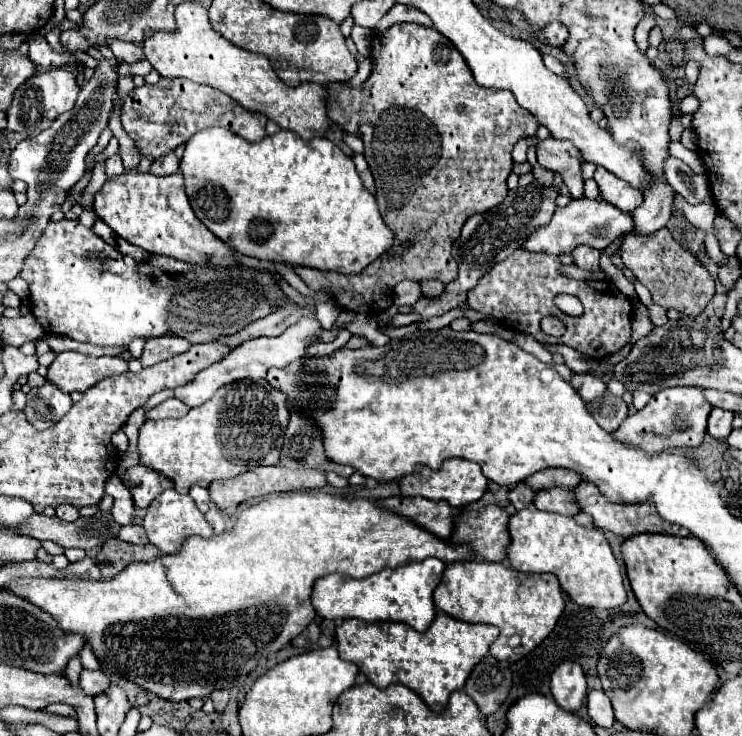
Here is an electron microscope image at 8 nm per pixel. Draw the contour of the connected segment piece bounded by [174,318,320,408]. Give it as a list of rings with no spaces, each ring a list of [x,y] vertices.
[[[300,318],[294,326],[290,326],[284,334],[276,336],[276,338],[268,338],[268,336],[260,336],[260,338],[254,338],[254,340],[248,340],[244,344],[240,344],[238,348],[230,350],[220,362],[214,362],[212,366],[200,370],[200,374],[196,374],[196,378],[184,386],[178,386],[174,390],[174,396],[176,398],[182,398],[182,402],[188,406],[188,408],[196,408],[200,404],[204,404],[208,398],[214,396],[214,392],[230,382],[236,382],[236,380],[260,380],[266,376],[268,368],[276,366],[276,368],[284,368],[288,366],[290,362],[294,362],[296,358],[302,358],[302,354],[306,352],[310,340],[318,334],[320,330],[320,322],[314,320],[314,318]]]

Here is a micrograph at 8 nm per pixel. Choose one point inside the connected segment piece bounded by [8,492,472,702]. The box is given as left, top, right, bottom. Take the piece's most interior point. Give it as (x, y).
(186, 625)

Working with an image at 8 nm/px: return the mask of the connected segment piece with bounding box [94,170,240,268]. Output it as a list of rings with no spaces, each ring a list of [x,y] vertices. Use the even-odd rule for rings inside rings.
[[[138,170],[124,172],[118,180],[106,182],[102,186],[102,190],[94,198],[94,212],[118,236],[122,236],[124,240],[128,240],[134,246],[148,250],[150,254],[170,256],[170,258],[184,260],[184,262],[190,262],[190,264],[208,264],[210,262],[210,266],[214,266],[214,268],[218,268],[218,266],[240,266],[240,262],[234,256],[234,252],[230,250],[230,246],[220,242],[220,238],[216,238],[210,230],[204,230],[204,224],[196,218],[196,214],[190,208],[190,202],[186,198],[184,178],[182,178],[180,172],[170,174],[170,176],[154,176],[150,172],[142,174]]]

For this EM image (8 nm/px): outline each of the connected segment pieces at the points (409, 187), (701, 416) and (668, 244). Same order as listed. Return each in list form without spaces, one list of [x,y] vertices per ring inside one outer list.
[[[396,24],[390,30],[374,32],[370,60],[372,74],[362,86],[326,86],[332,94],[328,116],[344,132],[358,136],[364,142],[364,158],[376,182],[376,202],[384,222],[394,232],[394,246],[358,276],[344,276],[316,268],[294,268],[308,288],[328,292],[344,310],[356,314],[380,314],[386,310],[386,302],[394,294],[392,288],[402,280],[440,280],[442,284],[448,284],[458,276],[458,264],[450,254],[452,242],[460,236],[464,222],[472,214],[488,212],[504,200],[508,194],[506,178],[514,166],[512,148],[518,140],[534,136],[538,130],[538,120],[518,106],[512,92],[478,86],[456,46],[434,28]]]
[[[680,386],[660,390],[642,410],[628,416],[612,436],[622,444],[640,446],[646,454],[660,454],[666,448],[696,448],[704,440],[710,410],[712,406],[704,400],[702,388]]]
[[[660,228],[656,234],[646,236],[636,232],[626,234],[618,254],[624,266],[632,270],[638,282],[650,290],[652,300],[664,310],[674,308],[684,316],[700,316],[714,296],[714,278],[694,254],[682,248],[682,244],[672,236],[668,228]]]

